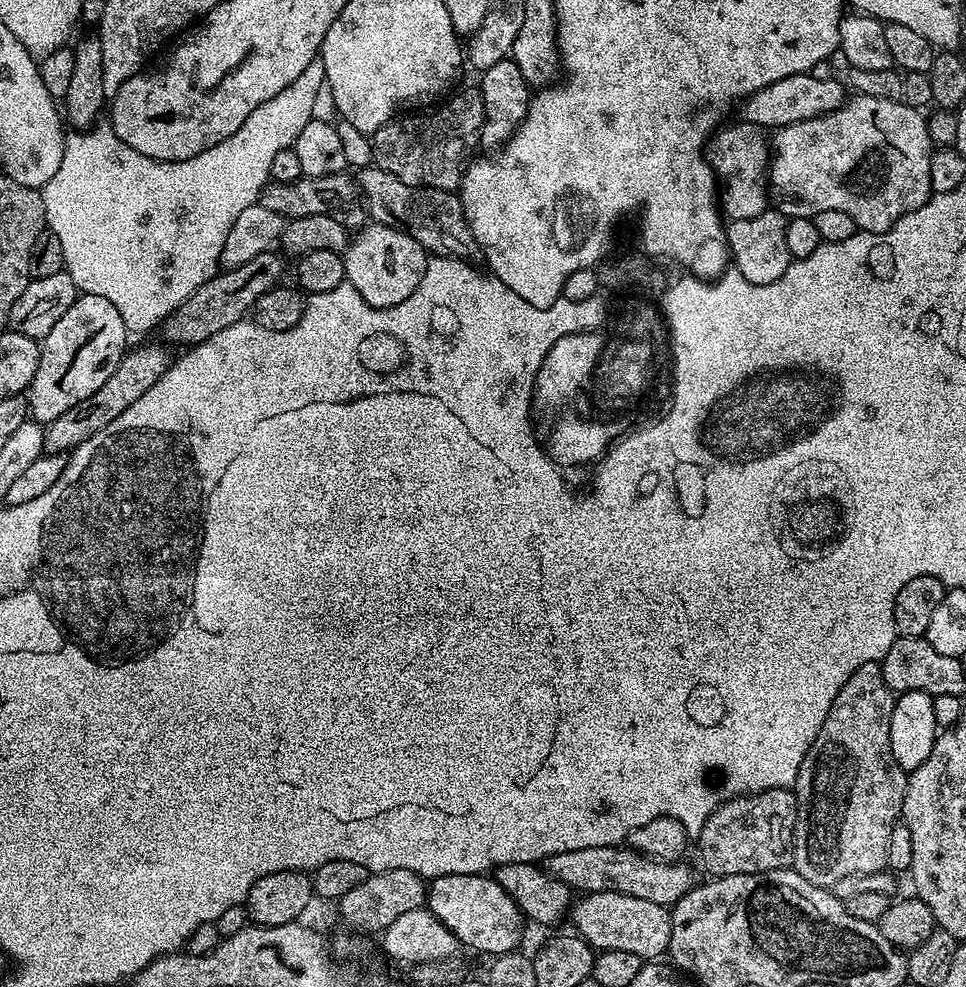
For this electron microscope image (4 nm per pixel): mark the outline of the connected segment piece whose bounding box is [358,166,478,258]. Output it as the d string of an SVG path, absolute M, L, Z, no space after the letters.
M375 166L359 169L358 188L362 193L362 200L364 196L364 208L368 211L367 219L369 221L378 224L390 224L402 229L404 232L408 232L424 247L424 251L432 256L472 258L472 255L474 257L477 255L476 239L466 222L464 207L456 192L443 192L437 188L410 186L406 182L394 178L394 174L386 174L386 170Z

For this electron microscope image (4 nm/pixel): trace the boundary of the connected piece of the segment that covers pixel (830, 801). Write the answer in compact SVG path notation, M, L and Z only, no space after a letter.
M879 663L858 666L858 670L854 670L854 674L850 674L846 686L842 686L842 690L838 690L838 698L834 698L834 702L830 706L830 714L826 714L826 722L822 722L822 730L818 730L818 738L814 738L810 750L806 750L806 758L802 758L802 766L798 770L798 778L794 785L796 838L792 849L792 864L796 872L802 874L802 878L814 882L819 888L831 889L832 884L838 882L838 878L874 874L888 868L886 842L890 842L890 830L894 830L894 826L901 819L909 778L909 773L904 772L902 766L898 766L898 762L894 762L894 750L890 750L890 714L894 714L895 705L896 696L890 690L890 686L886 686L883 667Z

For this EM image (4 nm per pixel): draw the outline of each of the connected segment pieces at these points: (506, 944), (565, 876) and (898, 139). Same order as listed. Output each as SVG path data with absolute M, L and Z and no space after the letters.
M446 874L435 877L426 888L426 907L440 919L446 930L455 934L465 949L489 952L489 957L495 958L521 947L525 917L520 915L514 898L510 898L491 875Z
M590 846L586 850L554 854L546 862L546 871L549 876L580 894L617 892L665 906L677 904L694 887L692 872L684 862L654 860L627 846Z
M859 94L845 99L842 107L833 112L826 112L823 116L815 116L806 122L794 122L790 126L779 129L774 136L774 151L770 156L768 169L768 190L771 203L775 211L780 212L786 218L816 217L822 210L842 210L854 218L857 229L861 232L889 232L893 226L906 214L918 210L934 194L930 186L930 158L934 151L928 133L928 121L925 113L919 108L912 108L903 100L887 100L886 98L870 98Z

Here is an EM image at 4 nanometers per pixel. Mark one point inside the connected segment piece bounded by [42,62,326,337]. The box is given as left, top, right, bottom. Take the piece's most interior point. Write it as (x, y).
(143, 233)

